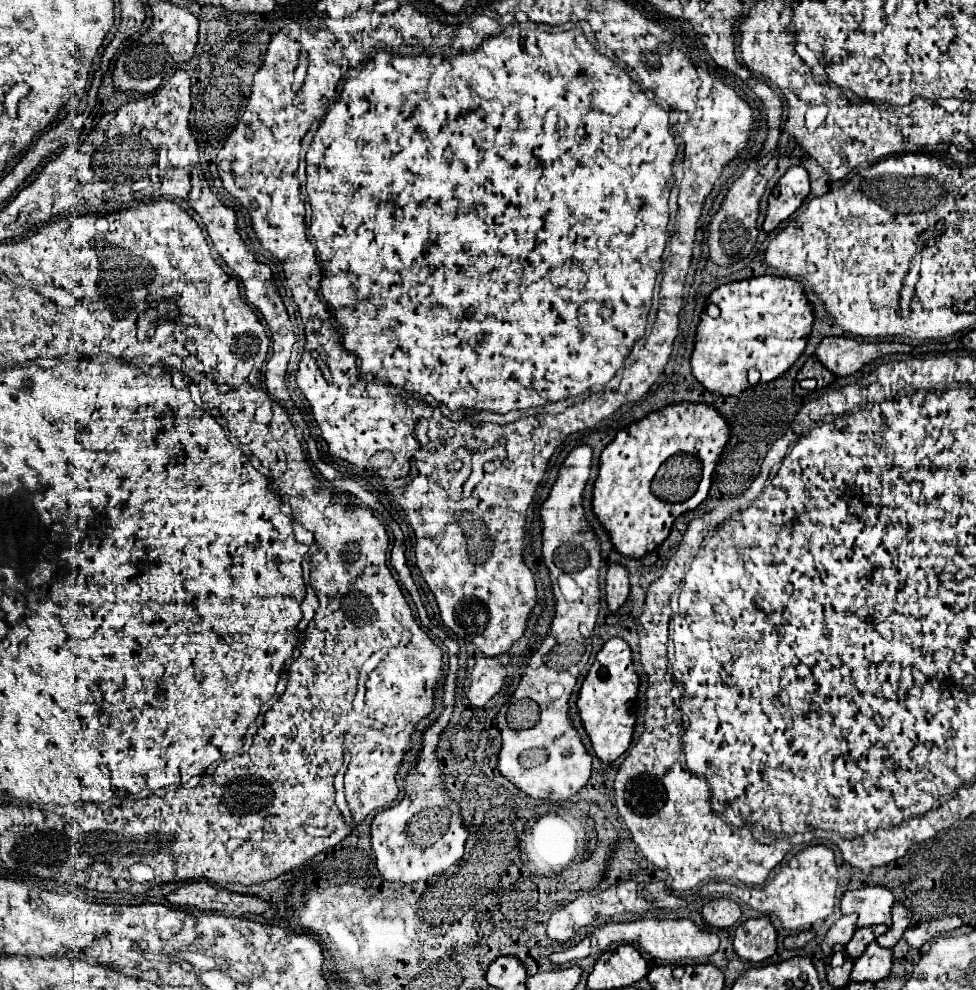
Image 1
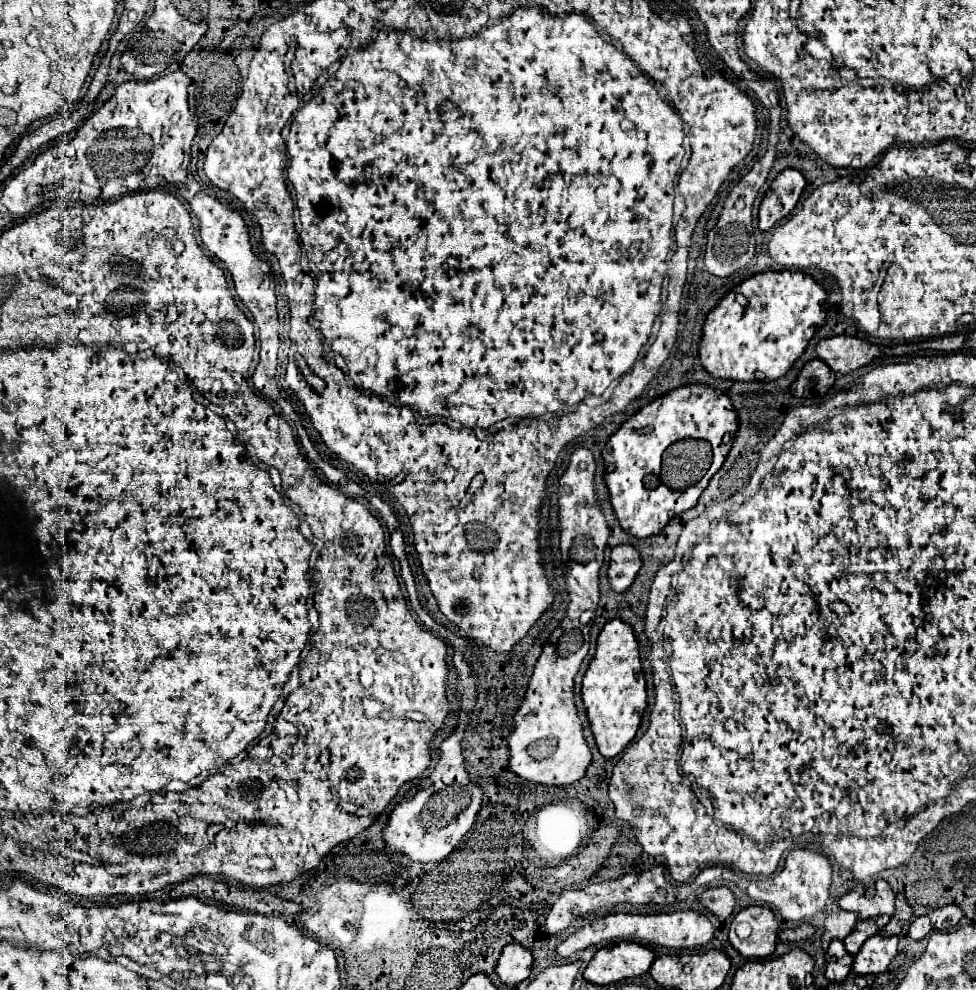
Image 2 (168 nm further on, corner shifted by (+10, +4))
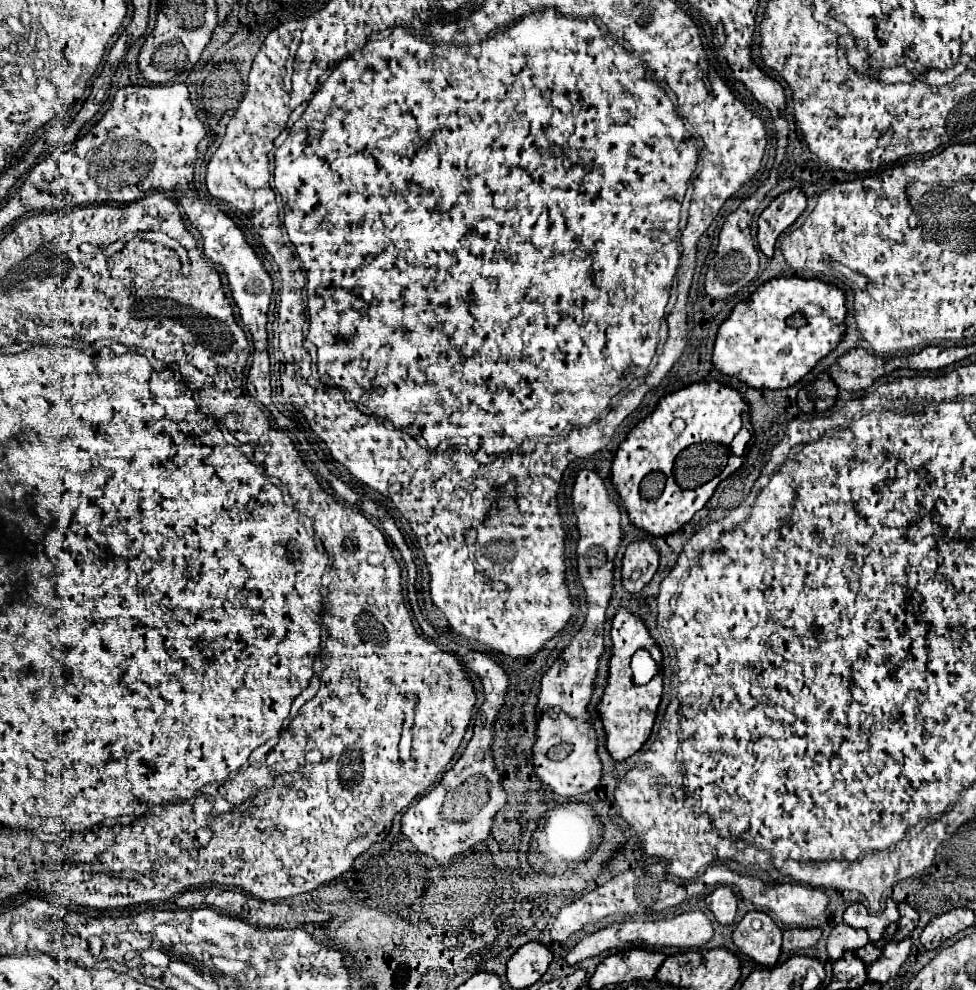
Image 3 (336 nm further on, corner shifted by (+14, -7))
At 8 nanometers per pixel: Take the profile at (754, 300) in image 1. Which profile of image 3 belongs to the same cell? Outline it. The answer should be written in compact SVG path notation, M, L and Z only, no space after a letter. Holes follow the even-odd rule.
M775 277L763 283L751 299L751 305L737 303L731 315L721 323L713 347L713 365L725 377L737 377L753 389L787 389L795 385L815 363L825 357L845 333L845 295L835 285L801 277ZM799 313L805 317L803 327L789 327L787 319Z

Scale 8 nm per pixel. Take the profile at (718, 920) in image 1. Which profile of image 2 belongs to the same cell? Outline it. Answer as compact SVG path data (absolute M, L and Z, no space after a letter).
M719 886L719 888L709 888L701 894L701 902L719 918L727 920L733 914L735 908L735 896L729 888Z

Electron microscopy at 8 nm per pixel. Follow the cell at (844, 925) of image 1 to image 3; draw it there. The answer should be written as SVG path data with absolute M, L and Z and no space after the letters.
M845 923L833 927L829 939L827 939L827 953L831 959L839 959L843 951L855 951L869 943L865 929L853 929Z

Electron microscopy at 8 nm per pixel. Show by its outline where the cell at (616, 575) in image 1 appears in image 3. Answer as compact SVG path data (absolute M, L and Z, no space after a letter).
M645 541L631 543L623 555L623 565L621 565L623 589L627 593L641 591L651 581L657 567L659 567L659 551L653 545Z

